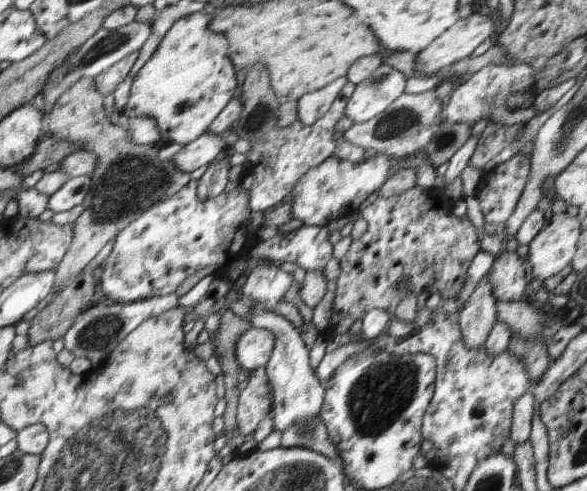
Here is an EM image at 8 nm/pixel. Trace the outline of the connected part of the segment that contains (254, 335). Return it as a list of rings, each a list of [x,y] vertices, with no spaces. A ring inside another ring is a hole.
[[[252,327],[237,342],[235,359],[241,371],[249,373],[266,367],[276,346],[276,334],[265,328]]]

